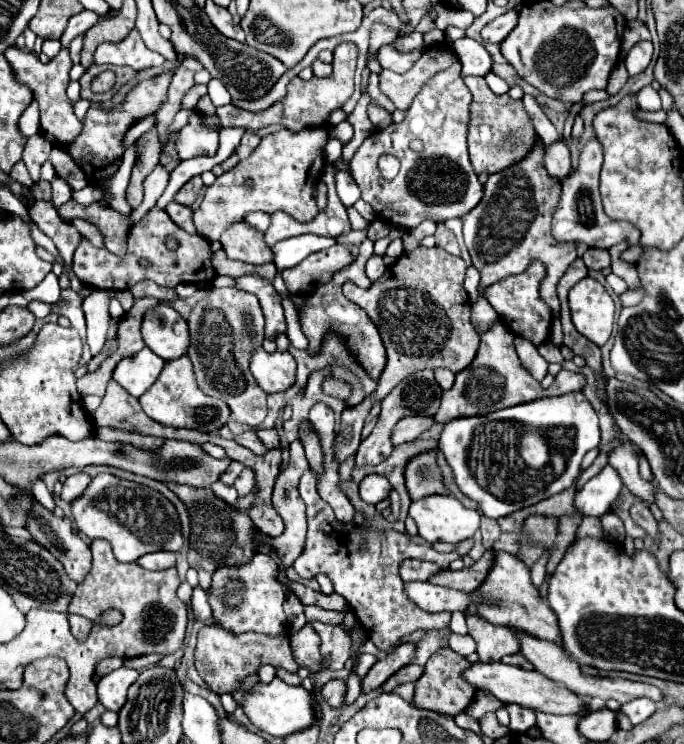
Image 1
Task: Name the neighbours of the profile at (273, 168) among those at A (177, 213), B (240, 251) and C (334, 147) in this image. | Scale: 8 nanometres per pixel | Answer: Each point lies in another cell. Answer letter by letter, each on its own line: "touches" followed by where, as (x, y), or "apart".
A: touches (193, 222)
B: touches (228, 227)
C: touches (323, 151)

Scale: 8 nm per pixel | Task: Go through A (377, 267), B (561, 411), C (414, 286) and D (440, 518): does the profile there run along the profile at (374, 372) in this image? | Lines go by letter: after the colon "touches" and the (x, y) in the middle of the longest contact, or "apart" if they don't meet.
A: touches (364, 268)
B: apart
C: touches (379, 334)
D: apart

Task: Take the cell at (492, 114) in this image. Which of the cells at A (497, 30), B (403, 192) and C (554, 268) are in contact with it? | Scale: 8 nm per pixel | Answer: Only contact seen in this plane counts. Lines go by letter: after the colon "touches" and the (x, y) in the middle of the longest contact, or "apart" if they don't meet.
A: apart
B: touches (468, 125)
C: touches (516, 161)

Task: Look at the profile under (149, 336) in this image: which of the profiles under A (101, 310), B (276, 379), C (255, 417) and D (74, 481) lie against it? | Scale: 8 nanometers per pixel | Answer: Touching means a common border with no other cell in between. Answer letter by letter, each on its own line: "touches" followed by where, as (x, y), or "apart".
A: apart
B: apart
C: touches (189, 336)
D: apart

